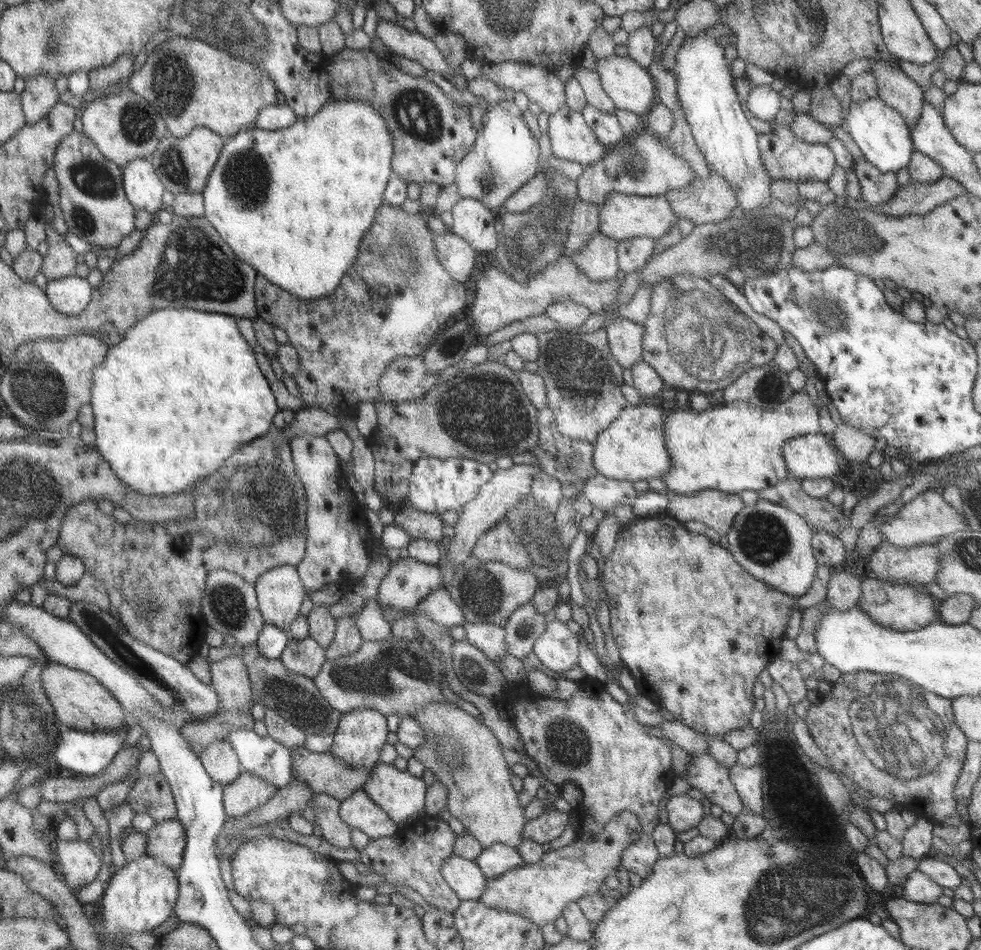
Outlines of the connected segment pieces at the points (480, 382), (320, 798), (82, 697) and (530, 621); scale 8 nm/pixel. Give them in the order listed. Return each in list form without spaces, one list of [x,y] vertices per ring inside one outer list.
[[[487,360],[485,363],[470,366],[468,372],[459,373],[447,382],[436,383],[423,397],[410,400],[395,402],[392,400],[378,400],[375,403],[375,409],[377,414],[377,427],[374,436],[376,440],[372,440],[372,449],[374,455],[378,461],[377,473],[375,475],[374,489],[380,493],[380,495],[386,498],[388,506],[398,507],[406,502],[409,488],[411,487],[412,468],[413,464],[416,464],[418,459],[424,457],[440,457],[441,459],[461,459],[467,458],[480,461],[484,464],[496,464],[496,460],[504,460],[504,456],[514,456],[516,453],[526,452],[531,450],[532,447],[537,446],[539,442],[538,438],[538,422],[536,422],[536,416],[538,416],[538,410],[535,405],[532,404],[527,392],[523,389],[523,384],[519,380],[516,371],[511,370],[504,362],[498,360]]]
[[[320,792],[312,793],[311,800],[316,816],[315,822],[324,840],[330,842],[334,848],[352,848],[352,828],[344,823],[339,815],[340,801]]]
[[[44,663],[40,683],[46,689],[47,699],[52,701],[62,726],[97,732],[118,731],[130,724],[120,701],[91,673],[62,664]]]
[[[531,600],[523,607],[516,608],[507,621],[505,630],[505,650],[508,654],[526,660],[533,652],[534,642],[542,637],[551,615],[539,614]]]

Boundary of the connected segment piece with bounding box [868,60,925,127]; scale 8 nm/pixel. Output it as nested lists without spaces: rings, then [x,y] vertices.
[[[884,60],[872,61],[872,68],[868,72],[876,77],[878,97],[902,114],[908,126],[914,127],[925,104],[921,86],[900,67]]]

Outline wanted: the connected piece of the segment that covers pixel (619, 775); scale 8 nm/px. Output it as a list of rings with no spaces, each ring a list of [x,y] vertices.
[[[584,681],[567,701],[557,701],[555,698],[544,696],[518,696],[514,702],[511,723],[520,733],[525,752],[536,762],[541,775],[557,787],[562,786],[564,782],[570,782],[582,790],[584,822],[578,826],[578,837],[590,839],[620,812],[633,812],[639,816],[643,821],[643,834],[636,844],[628,848],[628,852],[624,852],[623,866],[628,872],[634,872],[644,879],[651,874],[660,858],[654,832],[656,826],[659,826],[661,816],[658,812],[658,802],[664,796],[666,780],[670,778],[672,770],[672,752],[660,738],[646,734],[646,730],[638,724],[636,716],[632,717],[630,706],[622,706],[604,690],[604,687],[602,682]]]

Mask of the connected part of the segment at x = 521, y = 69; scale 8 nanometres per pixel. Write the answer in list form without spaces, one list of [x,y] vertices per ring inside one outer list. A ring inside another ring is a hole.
[[[499,62],[482,65],[480,77],[492,79],[498,87],[524,93],[548,115],[559,112],[566,105],[565,85],[554,73],[542,65],[519,62]]]

